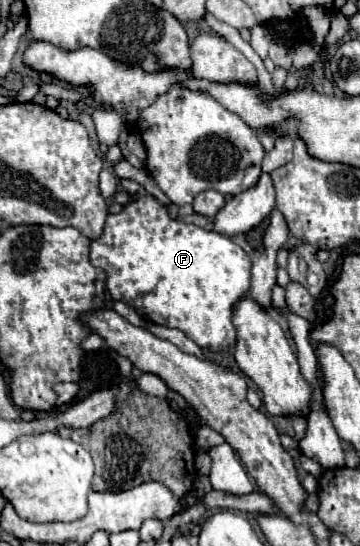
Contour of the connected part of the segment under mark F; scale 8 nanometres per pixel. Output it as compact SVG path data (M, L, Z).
M145 195L123 205L121 213L107 215L103 235L91 241L91 263L107 273L105 287L111 297L133 307L145 321L181 329L199 347L209 351L225 351L235 343L231 313L235 301L247 295L251 287L251 261L229 237L173 219L165 205L161 205L153 195Z

